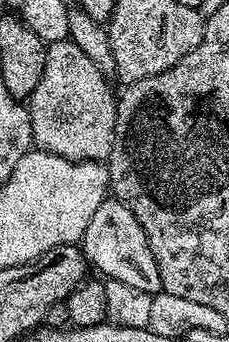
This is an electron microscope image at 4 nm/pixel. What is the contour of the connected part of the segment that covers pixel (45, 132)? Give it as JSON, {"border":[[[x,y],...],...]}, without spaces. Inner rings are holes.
{"border":[[[69,39],[52,41],[47,44],[44,59],[44,75],[40,75],[40,83],[36,83],[36,91],[28,98],[30,122],[32,123],[33,144],[52,155],[60,155],[69,161],[101,161],[105,162],[112,151],[114,132],[116,131],[116,111],[118,102],[116,93],[110,90],[107,74],[103,73],[76,43]]]}

